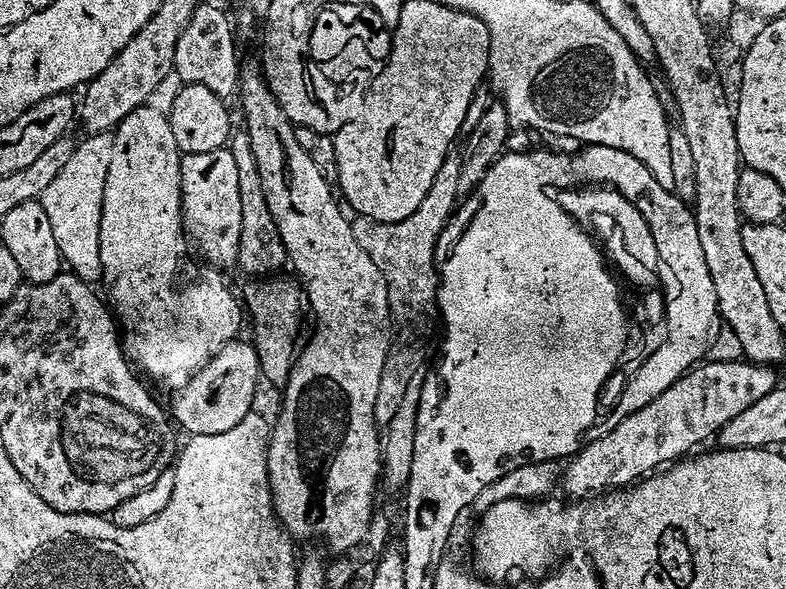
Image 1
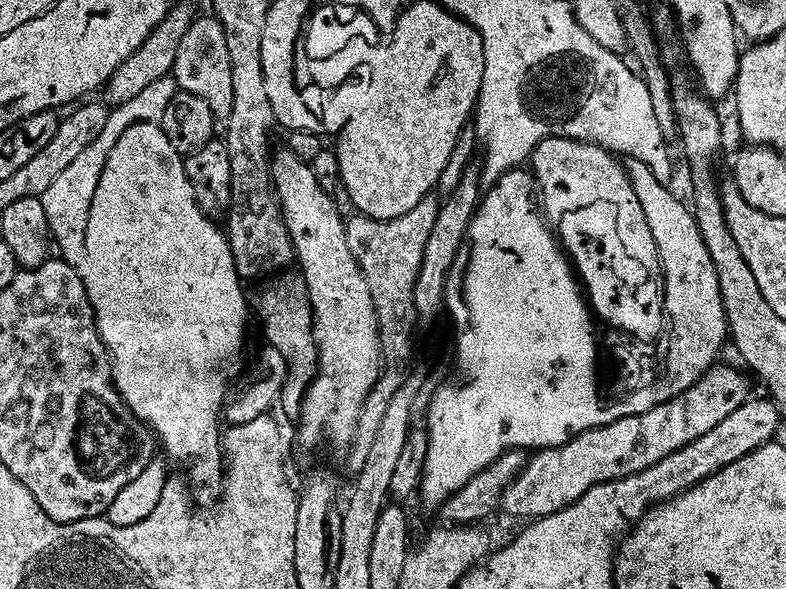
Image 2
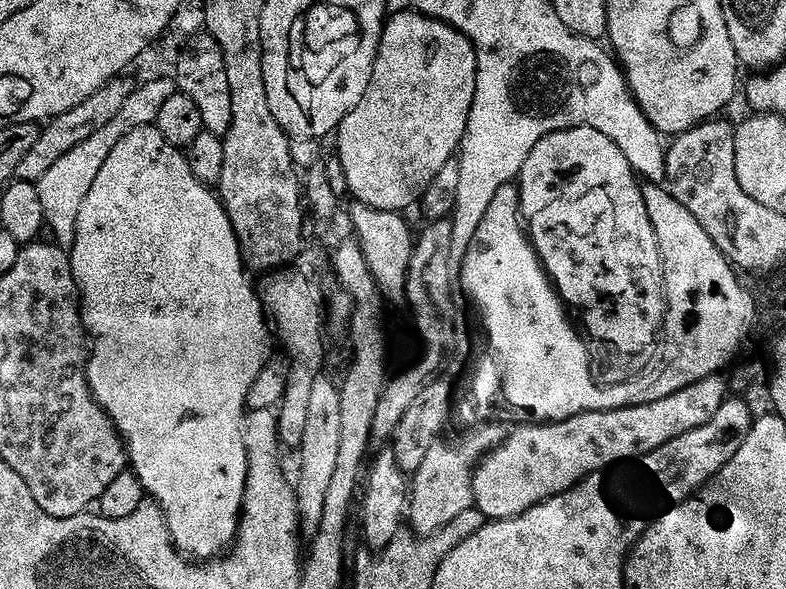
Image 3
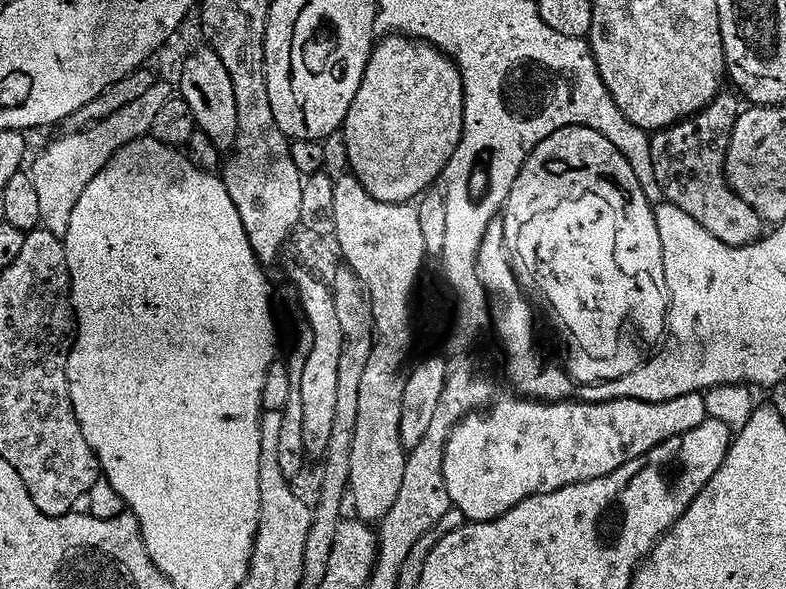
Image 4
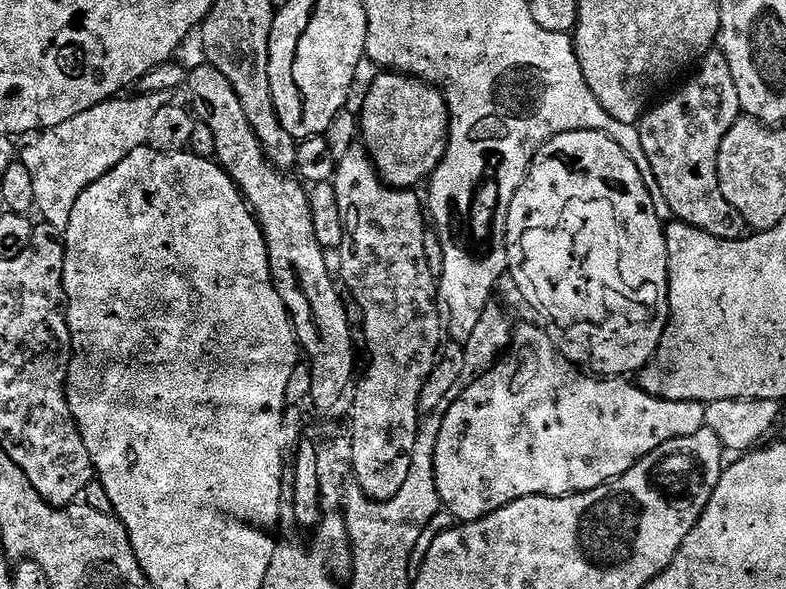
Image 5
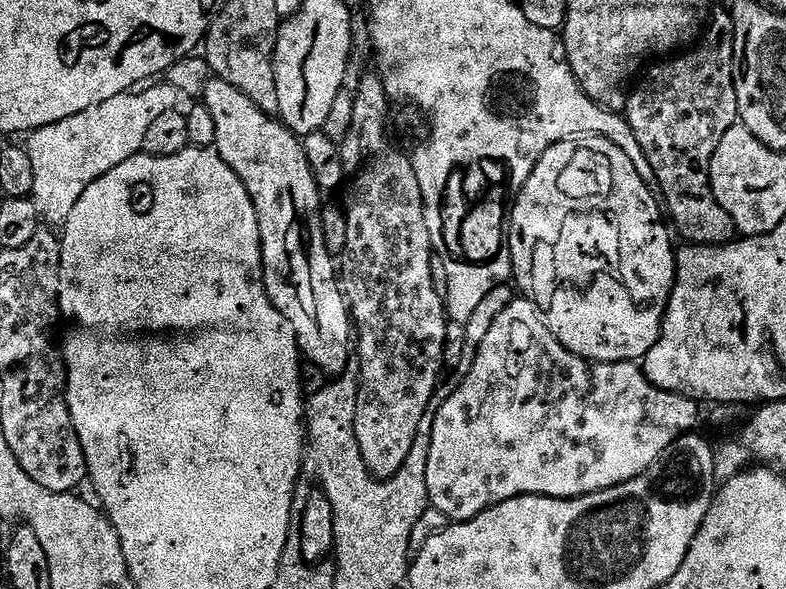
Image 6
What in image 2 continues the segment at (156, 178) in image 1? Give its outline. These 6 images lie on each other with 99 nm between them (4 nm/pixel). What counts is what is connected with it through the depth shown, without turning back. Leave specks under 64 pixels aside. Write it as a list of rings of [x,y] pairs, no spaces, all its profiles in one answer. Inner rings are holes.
[[[136,124],[130,130],[126,130],[126,134],[122,134],[122,138],[118,138],[118,146],[114,146],[114,151],[110,153],[110,158],[106,162],[106,170],[102,170],[102,178],[98,182],[98,194],[94,194],[94,202],[90,206],[90,222],[86,226],[86,258],[82,258],[82,262],[78,266],[78,271],[82,278],[82,282],[86,286],[86,294],[90,298],[90,306],[96,315],[96,329],[112,361],[112,382],[116,385],[117,390],[120,391],[120,396],[124,399],[124,405],[128,407],[142,423],[148,425],[148,427],[152,429],[159,447],[162,449],[163,455],[167,457],[169,461],[193,460],[196,465],[193,466],[192,472],[196,475],[197,482],[204,488],[212,488],[216,483],[217,487],[222,480],[222,428],[220,432],[220,420],[222,424],[222,413],[225,411],[226,397],[229,395],[228,383],[239,374],[240,363],[244,360],[244,335],[248,332],[248,316],[250,320],[250,309],[248,306],[246,288],[240,279],[238,270],[234,266],[234,254],[230,250],[230,242],[228,241],[225,229],[221,227],[221,225],[219,228],[219,226],[216,225],[217,221],[213,219],[213,217],[207,216],[207,214],[200,209],[200,204],[196,200],[196,195],[194,194],[194,186],[190,182],[190,178],[184,169],[184,161],[185,157],[178,150],[174,150],[170,138],[166,138],[164,129],[160,124]]]

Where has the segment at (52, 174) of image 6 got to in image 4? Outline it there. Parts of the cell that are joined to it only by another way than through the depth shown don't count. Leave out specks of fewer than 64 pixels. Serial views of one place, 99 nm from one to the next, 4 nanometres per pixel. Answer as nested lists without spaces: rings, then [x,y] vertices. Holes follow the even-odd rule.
[[[157,82],[143,98],[138,98],[138,102],[126,106],[123,110],[118,110],[118,114],[110,114],[110,118],[106,118],[102,122],[92,125],[85,132],[70,132],[61,135],[61,140],[54,141],[36,161],[34,161],[35,159],[31,161],[31,164],[33,164],[32,168],[30,164],[30,175],[35,188],[38,190],[38,203],[40,209],[42,209],[40,222],[43,231],[63,238],[66,230],[70,230],[70,214],[74,214],[74,206],[78,206],[78,198],[82,198],[82,190],[86,190],[86,186],[90,186],[90,182],[94,182],[94,178],[98,178],[101,170],[127,144],[133,144],[135,140],[145,139],[151,133],[152,127],[154,126],[154,118],[158,118],[158,113],[162,111],[162,106],[166,106],[166,102],[170,102],[173,99],[173,85],[171,88],[170,85],[164,84],[164,82]]]

